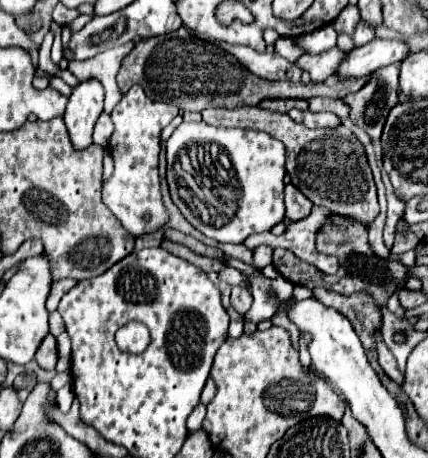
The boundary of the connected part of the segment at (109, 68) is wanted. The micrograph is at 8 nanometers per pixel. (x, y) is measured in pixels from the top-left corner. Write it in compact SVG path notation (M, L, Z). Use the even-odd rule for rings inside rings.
M132 41L126 45L120 45L120 47L108 49L88 61L70 61L70 65L68 65L68 71L72 75L76 75L80 81L96 79L102 83L102 87L106 91L104 113L110 113L114 109L114 105L122 99L122 93L116 85L116 73L120 69L120 63L126 57L126 53L130 53L130 49L134 49Z

